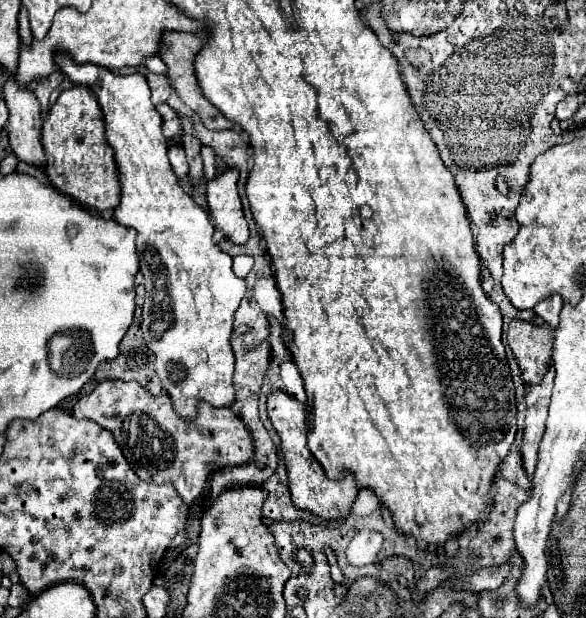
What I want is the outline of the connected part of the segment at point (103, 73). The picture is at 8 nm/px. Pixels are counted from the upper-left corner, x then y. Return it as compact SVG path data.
M58 57L60 71L72 79L76 85L96 87L100 83L98 103L106 121L106 139L110 141L116 153L116 165L120 171L122 201L114 209L114 219L120 225L134 227L138 231L136 251L140 257L140 273L146 281L146 301L142 309L142 333L144 341L156 355L156 371L162 379L166 393L172 397L174 409L184 419L194 419L196 405L206 401L214 407L230 407L234 403L234 353L230 347L232 319L234 311L240 305L240 299L246 295L244 279L236 277L232 271L232 257L212 241L214 225L208 213L188 195L178 183L170 163L168 163L168 143L160 129L160 115L150 101L150 87L146 77L140 73L118 75L110 69L104 69L94 63L76 65L70 57Z

